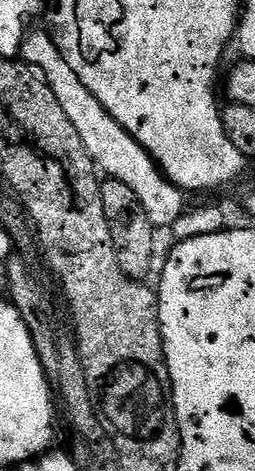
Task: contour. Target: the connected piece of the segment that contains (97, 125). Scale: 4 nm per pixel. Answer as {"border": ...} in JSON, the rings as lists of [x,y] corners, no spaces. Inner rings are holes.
{"border":[[[29,32],[24,42],[20,44],[19,56],[28,65],[38,67],[42,75],[46,75],[46,83],[50,83],[50,91],[58,95],[58,103],[62,103],[62,111],[66,111],[66,119],[74,123],[74,131],[78,131],[78,139],[82,139],[82,147],[86,147],[97,170],[105,178],[126,183],[126,187],[130,187],[130,191],[138,195],[138,203],[142,203],[142,211],[146,211],[146,219],[150,219],[150,223],[157,230],[163,231],[167,225],[174,224],[184,213],[185,190],[170,183],[168,178],[156,168],[155,161],[144,148],[104,110],[102,103],[98,103],[94,95],[90,95],[82,79],[74,75],[70,63],[62,59],[62,51],[58,51],[51,33]]]}

